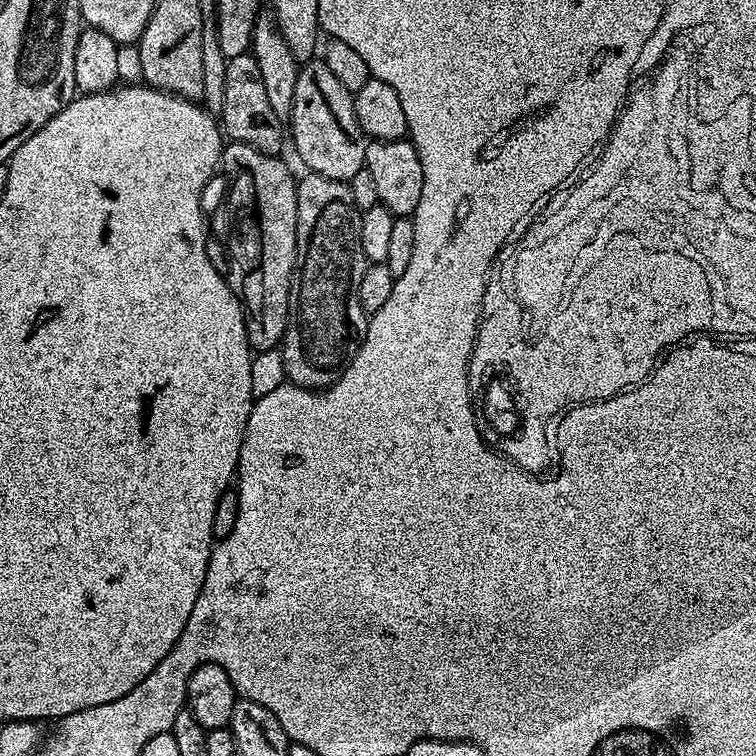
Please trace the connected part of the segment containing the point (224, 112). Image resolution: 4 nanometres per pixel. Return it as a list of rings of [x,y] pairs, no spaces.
[[[250,54],[229,59],[226,66],[226,90],[222,94],[222,110],[218,114],[222,132],[229,141],[254,146],[259,152],[279,153],[286,144],[286,128],[274,114],[266,99],[266,86],[262,86],[262,74],[258,62]]]

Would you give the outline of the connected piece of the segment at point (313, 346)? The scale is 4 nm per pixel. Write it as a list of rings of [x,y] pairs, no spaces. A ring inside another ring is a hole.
[[[305,171],[303,175],[304,177],[301,175],[296,182],[296,201],[298,202],[298,210],[296,211],[296,271],[292,277],[292,290],[288,305],[288,328],[284,332],[282,353],[284,356],[285,377],[291,383],[296,384],[300,388],[323,390],[331,386],[346,370],[346,366],[352,360],[352,355],[359,350],[360,344],[364,340],[364,331],[368,328],[369,313],[365,312],[362,302],[358,302],[358,282],[362,282],[366,259],[363,254],[362,242],[359,241],[360,222],[351,183],[335,180],[334,178],[326,178],[317,172]]]

